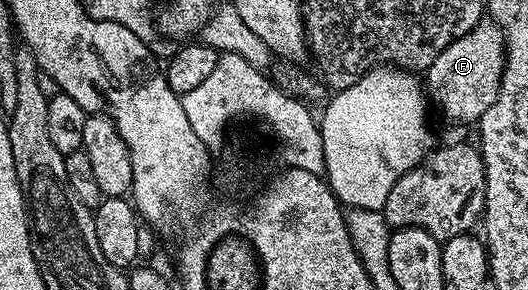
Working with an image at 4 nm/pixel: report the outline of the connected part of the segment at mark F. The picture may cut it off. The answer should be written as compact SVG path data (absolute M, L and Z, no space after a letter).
M483 20L467 36L447 44L439 56L435 56L433 65L424 75L427 98L433 102L453 122L476 123L495 104L499 92L501 73L505 71L505 36L497 23Z

